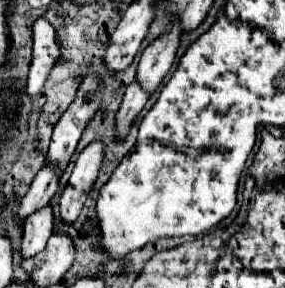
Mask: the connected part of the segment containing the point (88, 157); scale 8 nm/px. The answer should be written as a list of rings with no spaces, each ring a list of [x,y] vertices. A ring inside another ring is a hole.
[[[93,141],[79,153],[73,173],[71,173],[71,179],[61,195],[61,201],[59,201],[59,213],[65,223],[73,223],[79,217],[81,207],[83,207],[83,203],[85,203],[89,191],[93,189],[95,179],[101,171],[103,157],[105,157],[105,143],[103,141]]]

